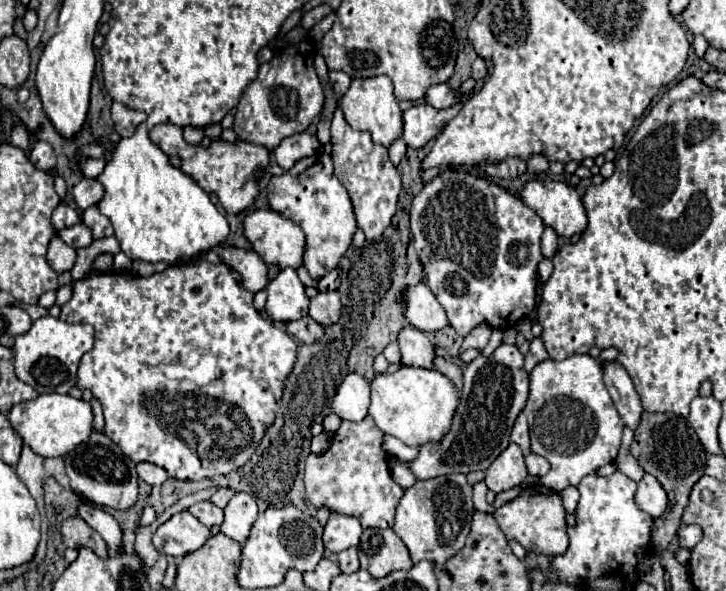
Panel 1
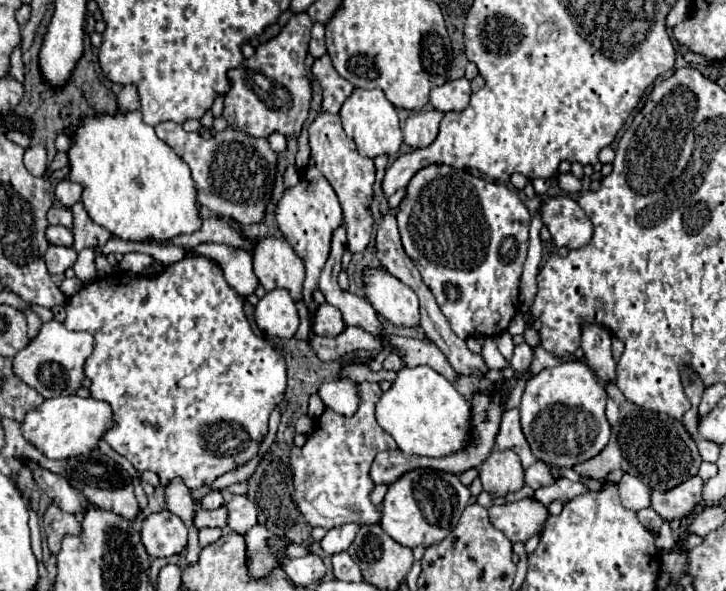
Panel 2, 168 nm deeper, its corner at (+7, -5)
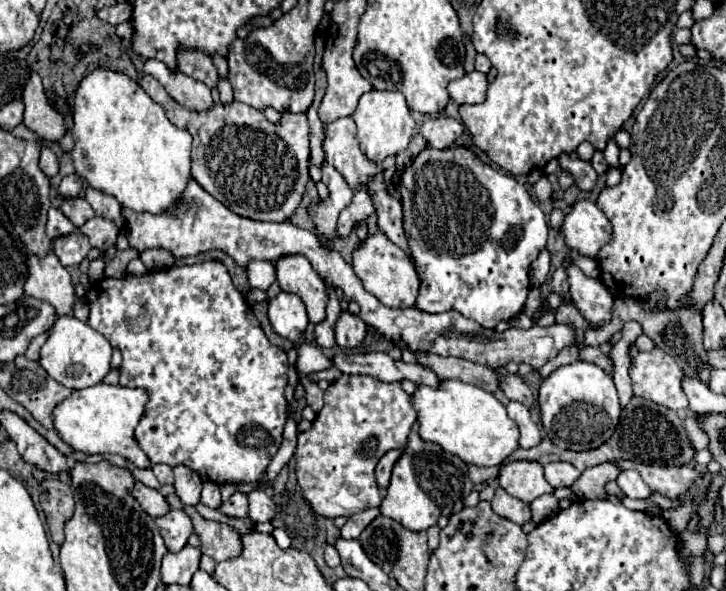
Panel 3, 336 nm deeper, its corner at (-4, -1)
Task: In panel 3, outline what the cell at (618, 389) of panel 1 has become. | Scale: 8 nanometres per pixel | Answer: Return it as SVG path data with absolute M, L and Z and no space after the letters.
M576 265L568 267L570 295L590 327L602 327L612 319L612 295L600 279L586 277Z

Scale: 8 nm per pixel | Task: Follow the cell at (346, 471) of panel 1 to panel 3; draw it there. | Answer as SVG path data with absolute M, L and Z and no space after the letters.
M342 375L326 389L324 403L326 405L312 421L312 429L298 435L298 447L294 457L296 457L296 477L298 485L302 487L302 495L318 515L328 519L350 517L354 513L360 513L362 509L378 507L382 497L376 485L374 467L386 451L404 449L412 425L416 423L416 413L410 405L410 397L402 391L400 383L384 383L368 375Z

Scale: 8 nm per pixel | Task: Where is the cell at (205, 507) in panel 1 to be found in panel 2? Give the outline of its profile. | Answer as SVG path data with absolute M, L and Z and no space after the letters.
M221 505L219 509L213 509L213 511L197 509L195 525L197 525L197 529L203 529L203 527L221 527L223 529L227 525L227 509L225 509L225 505Z

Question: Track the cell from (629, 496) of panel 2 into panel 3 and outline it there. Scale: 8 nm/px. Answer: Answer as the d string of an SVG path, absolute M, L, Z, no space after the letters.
M634 469L622 471L622 473L618 475L616 483L618 483L618 487L620 487L630 499L646 499L646 497L650 497L650 493L652 493L652 491L648 489L648 485L644 485L644 479L640 477L640 473L636 473Z

